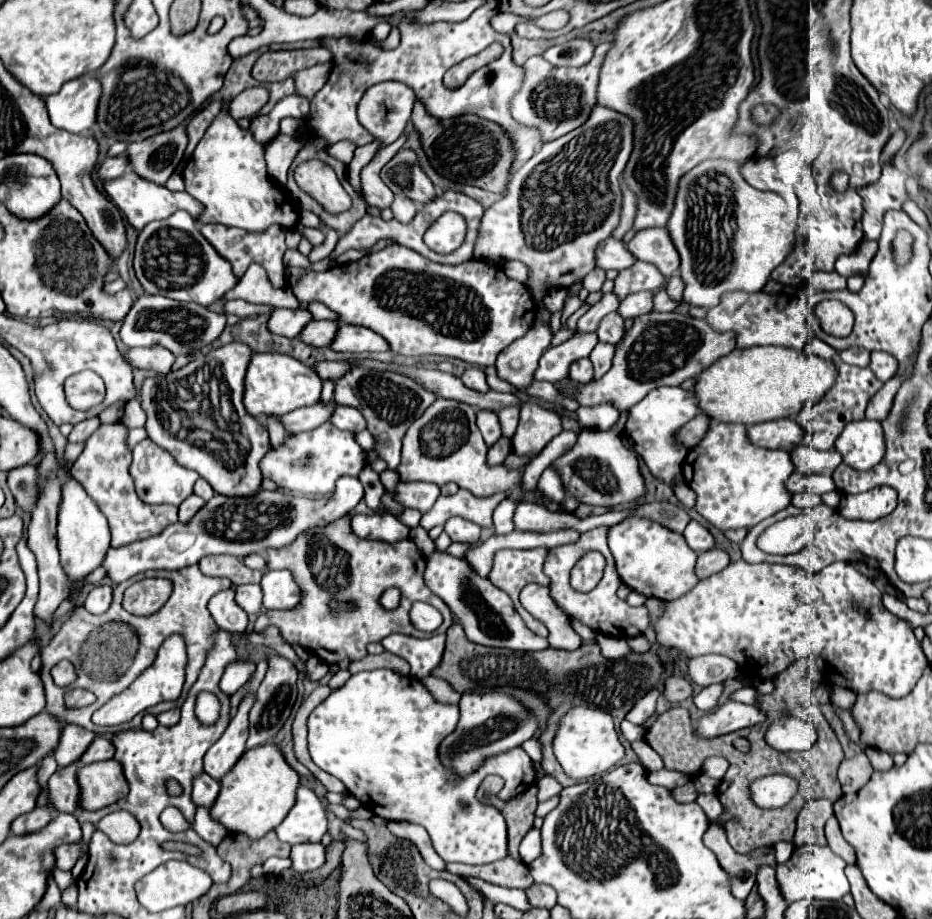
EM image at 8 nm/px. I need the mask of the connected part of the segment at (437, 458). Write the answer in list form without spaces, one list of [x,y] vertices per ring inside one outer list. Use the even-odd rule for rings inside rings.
[[[438,397],[402,437],[402,459],[396,467],[396,473],[404,483],[426,481],[438,487],[444,483],[456,483],[460,489],[468,489],[474,495],[506,491],[508,497],[518,499],[522,495],[522,471],[506,471],[504,465],[488,467],[486,451],[488,447],[478,431],[474,409],[466,403]]]

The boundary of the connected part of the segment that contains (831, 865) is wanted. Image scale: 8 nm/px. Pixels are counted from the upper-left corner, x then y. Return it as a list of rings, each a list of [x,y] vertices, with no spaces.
[[[802,845],[802,847],[794,847],[792,857],[784,865],[776,867],[776,881],[778,881],[780,893],[786,899],[786,903],[800,901],[800,899],[830,899],[830,901],[840,901],[844,895],[850,892],[850,885],[849,890],[846,890],[844,867],[846,867],[846,863],[836,853],[828,851],[826,847],[822,847],[822,845]]]

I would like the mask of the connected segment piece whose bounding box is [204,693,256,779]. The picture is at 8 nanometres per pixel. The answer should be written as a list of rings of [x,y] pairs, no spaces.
[[[246,693],[242,697],[236,717],[230,721],[214,747],[210,747],[210,751],[204,755],[204,771],[208,775],[214,775],[214,779],[224,777],[242,757],[248,739],[248,713],[254,705],[254,699],[256,693]]]

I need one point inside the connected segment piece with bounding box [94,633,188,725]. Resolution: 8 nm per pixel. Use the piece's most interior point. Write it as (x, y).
(162, 681)

